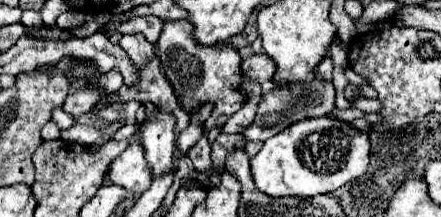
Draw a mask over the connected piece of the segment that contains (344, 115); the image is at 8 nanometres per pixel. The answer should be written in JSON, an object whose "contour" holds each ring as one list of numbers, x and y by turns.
{"contour":[[334,107,330,115,338,117,339,120,345,121,346,123,351,123,357,118,363,118,364,112,353,107,349,107,346,110,339,110,336,107]]}

